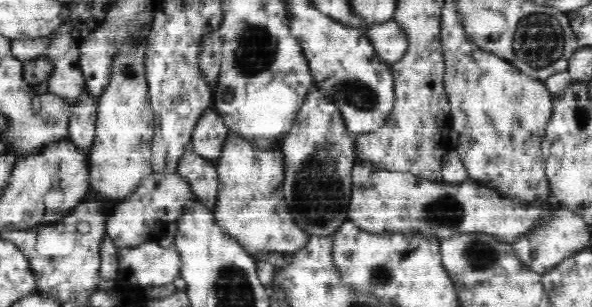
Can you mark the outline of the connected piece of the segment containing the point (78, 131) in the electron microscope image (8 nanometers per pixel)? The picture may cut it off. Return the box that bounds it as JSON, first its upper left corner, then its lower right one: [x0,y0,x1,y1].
[68,96,97,157]

